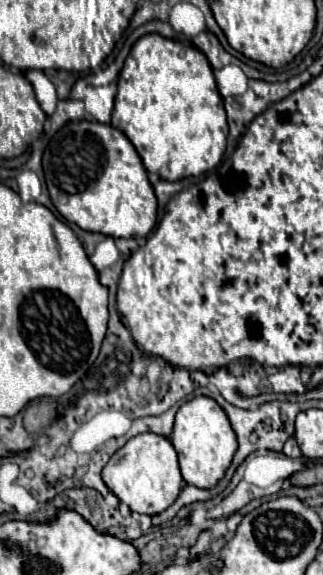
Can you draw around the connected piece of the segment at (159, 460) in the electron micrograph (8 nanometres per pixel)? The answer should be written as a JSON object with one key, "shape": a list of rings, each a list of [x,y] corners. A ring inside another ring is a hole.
{"shape":[[[140,433],[132,437],[124,447],[120,447],[106,463],[102,479],[122,503],[126,503],[132,511],[146,515],[162,513],[176,501],[180,489],[184,487],[174,445],[168,437],[156,433]]]}

